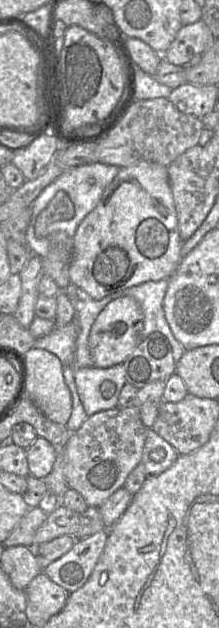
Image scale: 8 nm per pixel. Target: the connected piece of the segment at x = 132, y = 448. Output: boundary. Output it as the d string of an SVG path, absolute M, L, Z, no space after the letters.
M138 407L113 408L87 417L63 446L63 472L69 488L81 494L87 506L99 507L140 463L146 433Z

